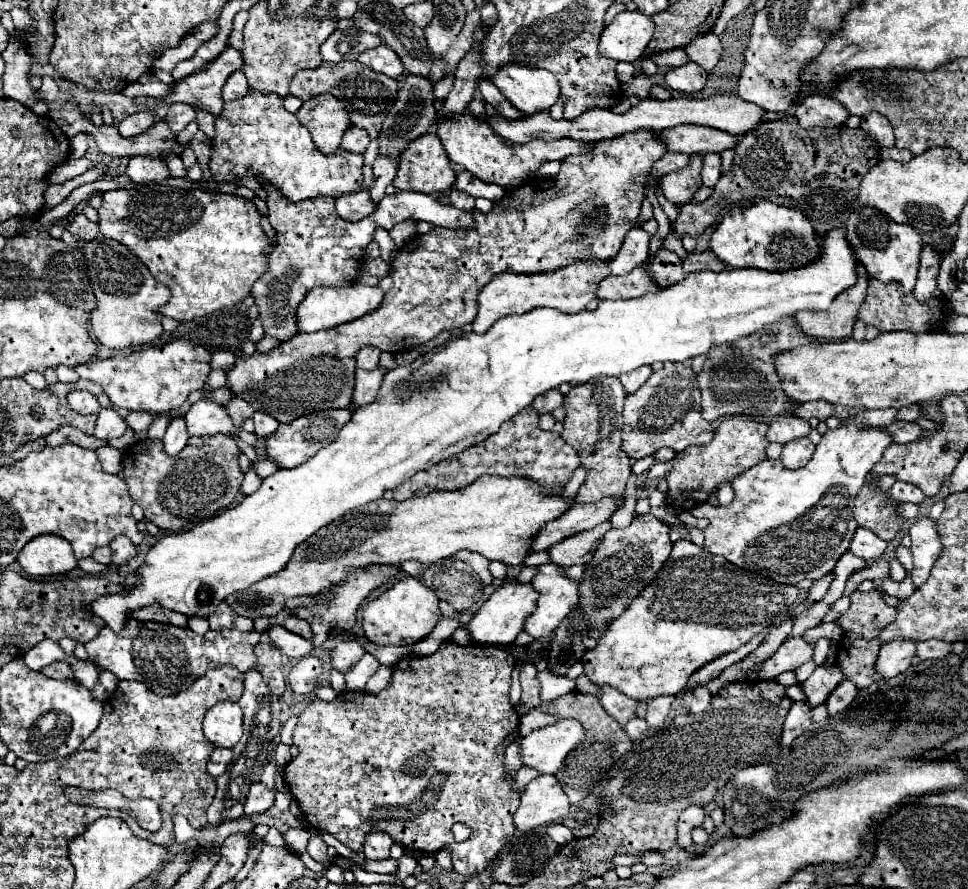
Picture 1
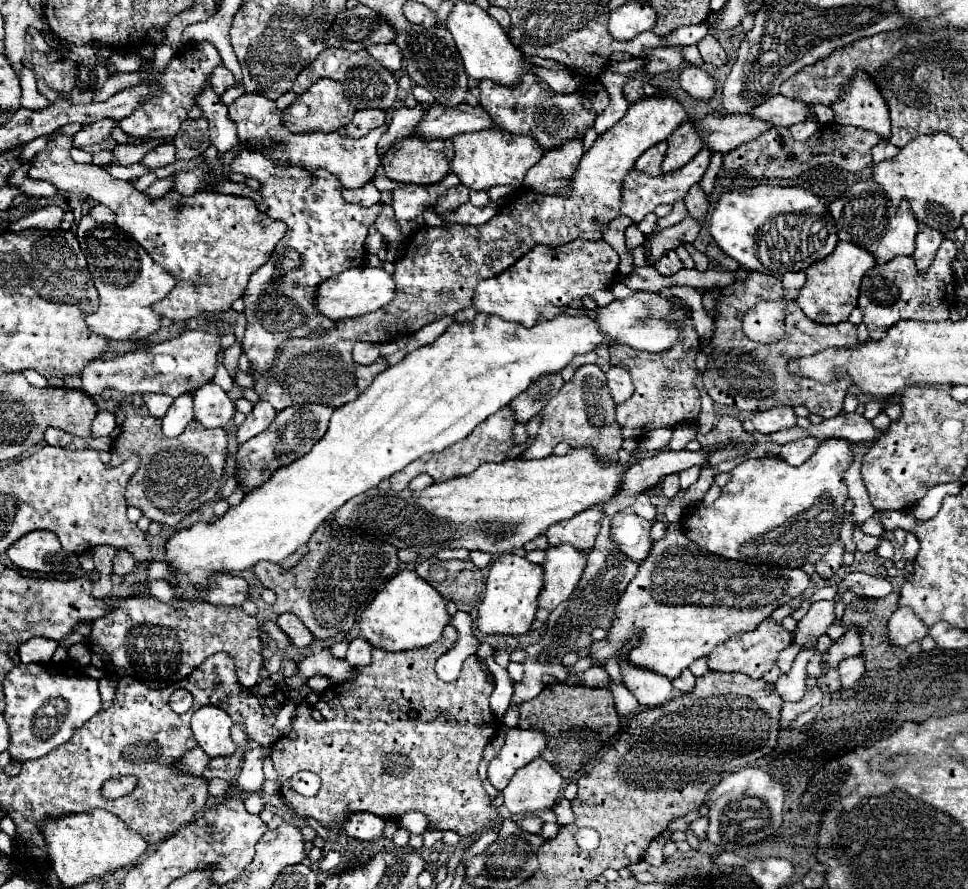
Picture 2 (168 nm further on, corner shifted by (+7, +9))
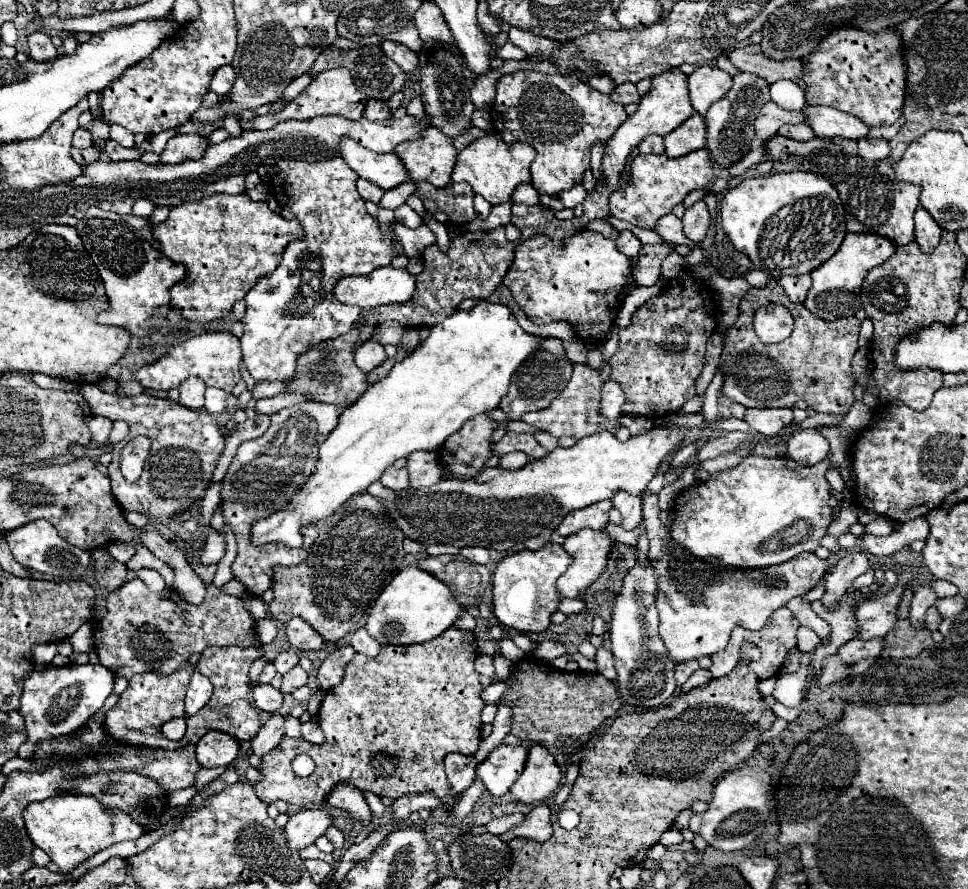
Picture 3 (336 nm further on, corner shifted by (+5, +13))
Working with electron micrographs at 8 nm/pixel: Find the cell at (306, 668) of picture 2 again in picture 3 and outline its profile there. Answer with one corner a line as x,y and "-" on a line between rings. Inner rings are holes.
295,666
293,670
289,670
289,672
283,676
283,684
281,684
279,692
281,692
281,694
291,694
291,692
295,692
297,688
301,688
303,684
307,684
307,680
309,680
307,672
305,672
301,666

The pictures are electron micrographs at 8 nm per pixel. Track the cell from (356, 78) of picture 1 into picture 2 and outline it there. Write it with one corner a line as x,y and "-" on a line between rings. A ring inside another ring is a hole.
325,48
325,52
321,52
321,56
317,56
317,60
313,60
313,64
309,64
307,68
301,70
301,74
297,76
297,80
293,84
293,92
303,94
313,82
317,82
321,78
337,80
343,84
347,96
361,98
363,102
353,102
357,110
363,110
363,108
389,110
397,98
397,82
395,82
393,74
387,68
383,68
377,60
373,60
365,50
347,52
347,50
339,50
339,48

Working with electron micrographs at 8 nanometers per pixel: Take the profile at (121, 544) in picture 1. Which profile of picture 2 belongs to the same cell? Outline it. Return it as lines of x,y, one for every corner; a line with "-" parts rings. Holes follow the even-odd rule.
119,548
119,550
117,550
117,556
113,558
113,572
123,576
123,574
129,574
133,568
135,568
133,556
131,556
129,552
125,552
123,548

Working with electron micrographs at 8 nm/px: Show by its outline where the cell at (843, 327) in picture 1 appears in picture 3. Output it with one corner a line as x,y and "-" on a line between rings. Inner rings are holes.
847,234
841,248
817,270
811,272
813,286
807,294
805,306
815,316
823,320
837,320
843,316
855,316
855,312
861,308
859,290
867,276
867,272
879,264
883,264
889,256
893,256
895,244
891,240
883,240
883,236
869,236
869,234

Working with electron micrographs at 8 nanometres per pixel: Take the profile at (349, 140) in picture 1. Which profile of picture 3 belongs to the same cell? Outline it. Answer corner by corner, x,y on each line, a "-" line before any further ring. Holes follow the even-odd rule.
369,100
367,110
365,110
365,118
369,118
369,120
389,118
389,104
383,100

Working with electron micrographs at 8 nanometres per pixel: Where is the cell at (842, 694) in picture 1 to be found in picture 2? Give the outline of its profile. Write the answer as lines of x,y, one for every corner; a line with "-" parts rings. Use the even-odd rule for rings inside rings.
855,656
855,658
847,658
839,664
839,680
841,680
841,688
851,688
863,674
865,674
865,666
863,666
863,658

